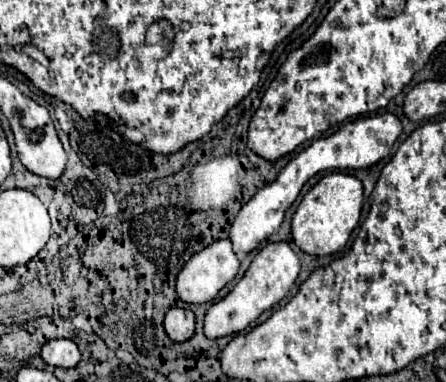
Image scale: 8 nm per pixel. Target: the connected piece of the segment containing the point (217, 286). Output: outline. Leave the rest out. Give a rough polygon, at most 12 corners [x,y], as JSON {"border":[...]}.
{"border":[[229,238],[187,260],[177,294],[211,302],[235,278],[239,260]]}

